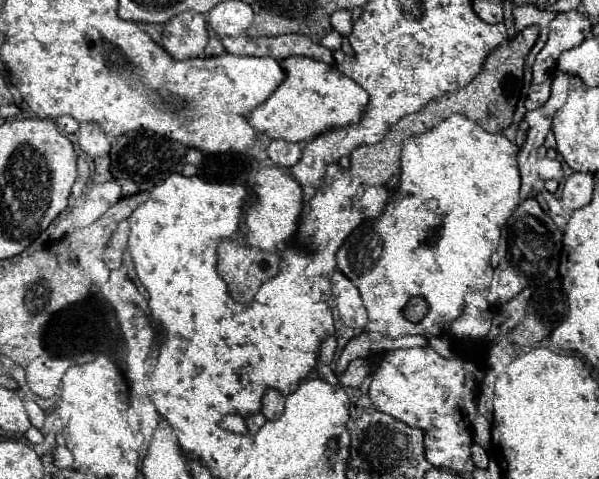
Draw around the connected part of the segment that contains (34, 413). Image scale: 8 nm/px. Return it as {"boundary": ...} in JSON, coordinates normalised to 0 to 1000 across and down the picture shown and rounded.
{"boundary":[[[45,835],[45,839],[42,839],[42,856],[45,856],[48,873],[52,873],[52,885],[55,885],[55,889],[62,889],[62,894],[68,894],[68,889],[72,889],[75,860],[72,860],[58,839],[52,839],[52,835]]]}

